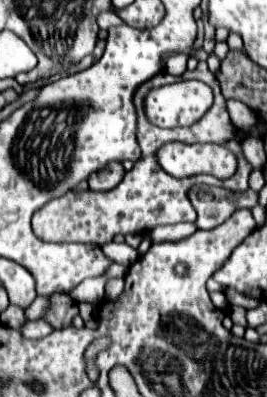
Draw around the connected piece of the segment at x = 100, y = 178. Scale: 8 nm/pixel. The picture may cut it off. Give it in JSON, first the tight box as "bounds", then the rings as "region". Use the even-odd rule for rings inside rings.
{"bounds":[88,161,124,191],"region":[[[110,161],[104,169],[100,169],[100,173],[92,173],[92,177],[88,177],[88,185],[94,191],[108,191],[114,189],[124,177],[124,167],[120,161]]]}

